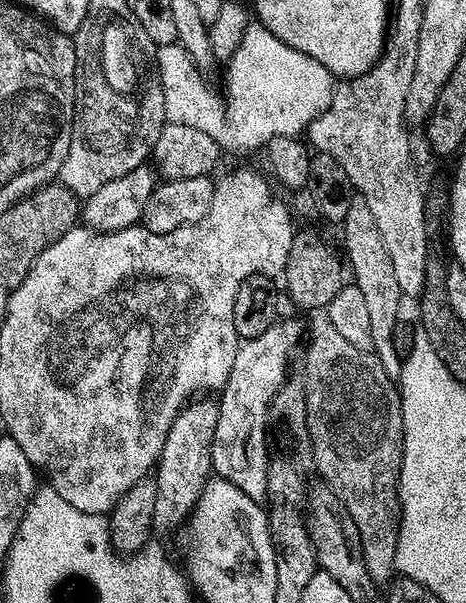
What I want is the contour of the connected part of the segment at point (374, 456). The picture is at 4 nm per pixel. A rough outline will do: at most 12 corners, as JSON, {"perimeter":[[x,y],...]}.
{"perimeter":[[327,321],[302,378],[315,474],[394,575],[397,384]]}

